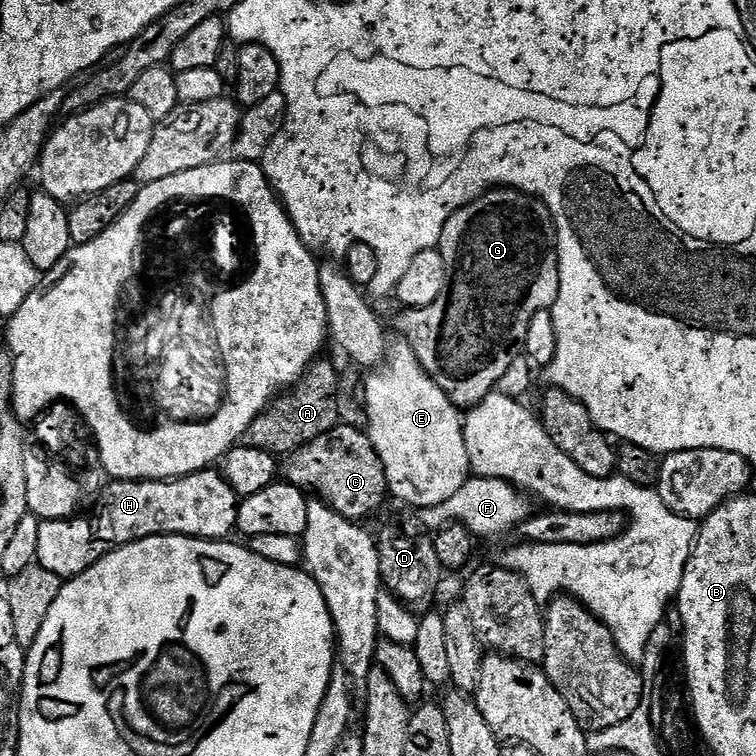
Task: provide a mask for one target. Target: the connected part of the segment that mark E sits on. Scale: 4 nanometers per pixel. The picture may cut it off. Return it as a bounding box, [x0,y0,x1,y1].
[364,343,470,510]

